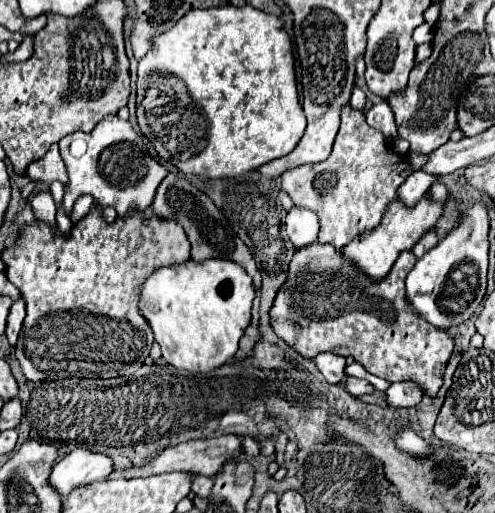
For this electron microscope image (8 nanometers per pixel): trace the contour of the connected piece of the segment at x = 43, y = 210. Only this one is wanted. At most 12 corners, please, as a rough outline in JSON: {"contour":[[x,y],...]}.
{"contour":[[48,191],[32,199],[34,215],[56,227],[56,205]]}

